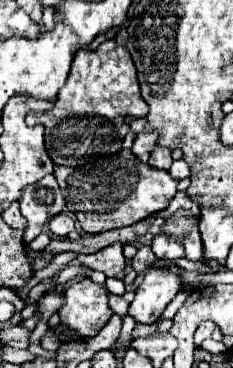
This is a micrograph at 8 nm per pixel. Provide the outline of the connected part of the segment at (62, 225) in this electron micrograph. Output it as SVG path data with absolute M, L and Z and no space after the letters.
M59 213L57 217L51 217L51 221L49 221L49 233L51 235L67 237L73 229L75 229L75 221L67 213Z

